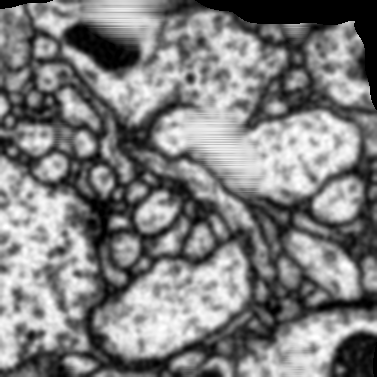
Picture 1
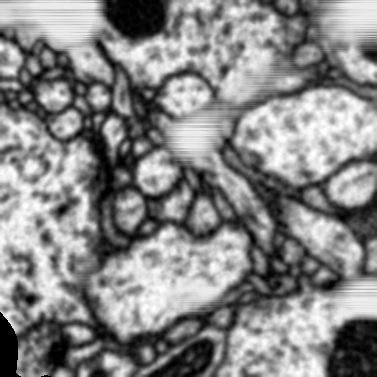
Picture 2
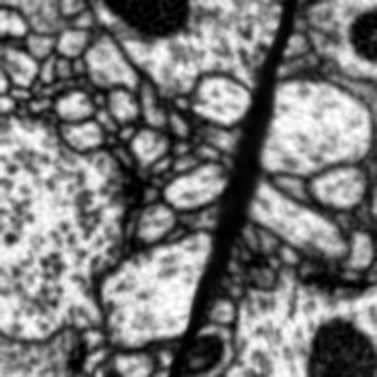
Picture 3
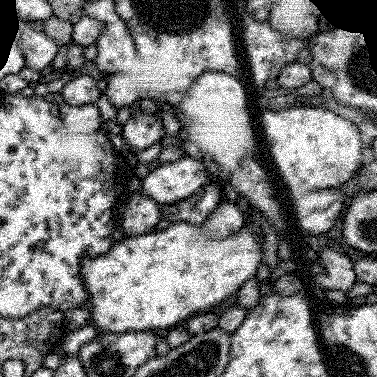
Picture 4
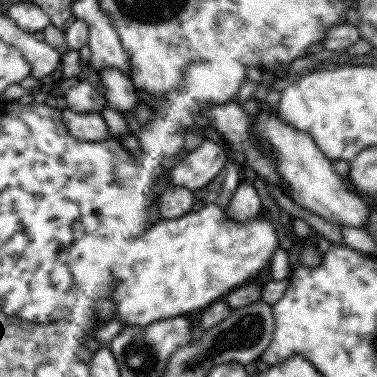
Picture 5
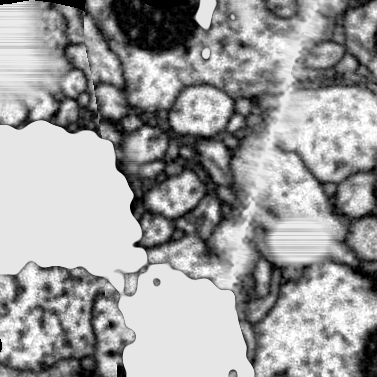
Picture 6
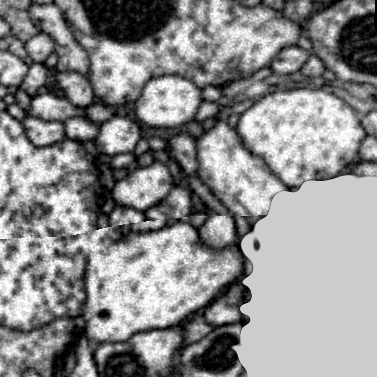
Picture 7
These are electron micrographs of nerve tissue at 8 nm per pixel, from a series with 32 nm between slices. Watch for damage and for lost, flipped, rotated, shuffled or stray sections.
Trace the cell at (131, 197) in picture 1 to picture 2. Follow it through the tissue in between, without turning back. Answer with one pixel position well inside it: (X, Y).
(141, 146)

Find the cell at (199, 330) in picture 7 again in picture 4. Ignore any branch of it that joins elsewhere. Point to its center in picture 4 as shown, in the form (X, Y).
(176, 338)

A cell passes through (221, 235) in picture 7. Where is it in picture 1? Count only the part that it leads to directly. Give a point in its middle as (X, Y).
(200, 243)

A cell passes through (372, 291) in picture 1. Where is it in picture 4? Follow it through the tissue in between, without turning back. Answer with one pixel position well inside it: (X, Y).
(338, 274)

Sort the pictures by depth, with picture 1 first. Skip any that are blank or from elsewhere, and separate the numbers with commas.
1, 2, 3, 4, 5, 6, 7

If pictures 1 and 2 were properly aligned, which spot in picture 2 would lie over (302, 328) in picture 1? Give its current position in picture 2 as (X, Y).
(303, 307)

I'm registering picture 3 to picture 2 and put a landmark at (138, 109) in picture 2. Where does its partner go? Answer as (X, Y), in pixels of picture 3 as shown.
(176, 122)

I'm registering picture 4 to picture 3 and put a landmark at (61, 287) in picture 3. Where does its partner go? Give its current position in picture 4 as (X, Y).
(45, 269)

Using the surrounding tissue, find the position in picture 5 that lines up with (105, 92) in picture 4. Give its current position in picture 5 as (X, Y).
(106, 96)

